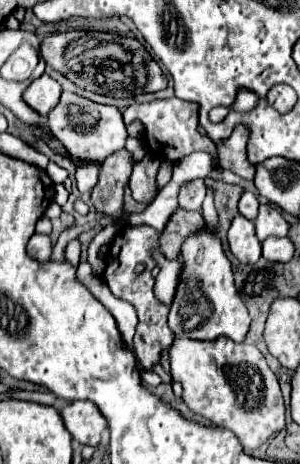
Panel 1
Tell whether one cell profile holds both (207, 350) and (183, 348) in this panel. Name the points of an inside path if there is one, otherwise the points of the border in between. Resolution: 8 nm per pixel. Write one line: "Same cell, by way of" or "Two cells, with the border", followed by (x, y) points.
Same cell, by way of (195, 353)

